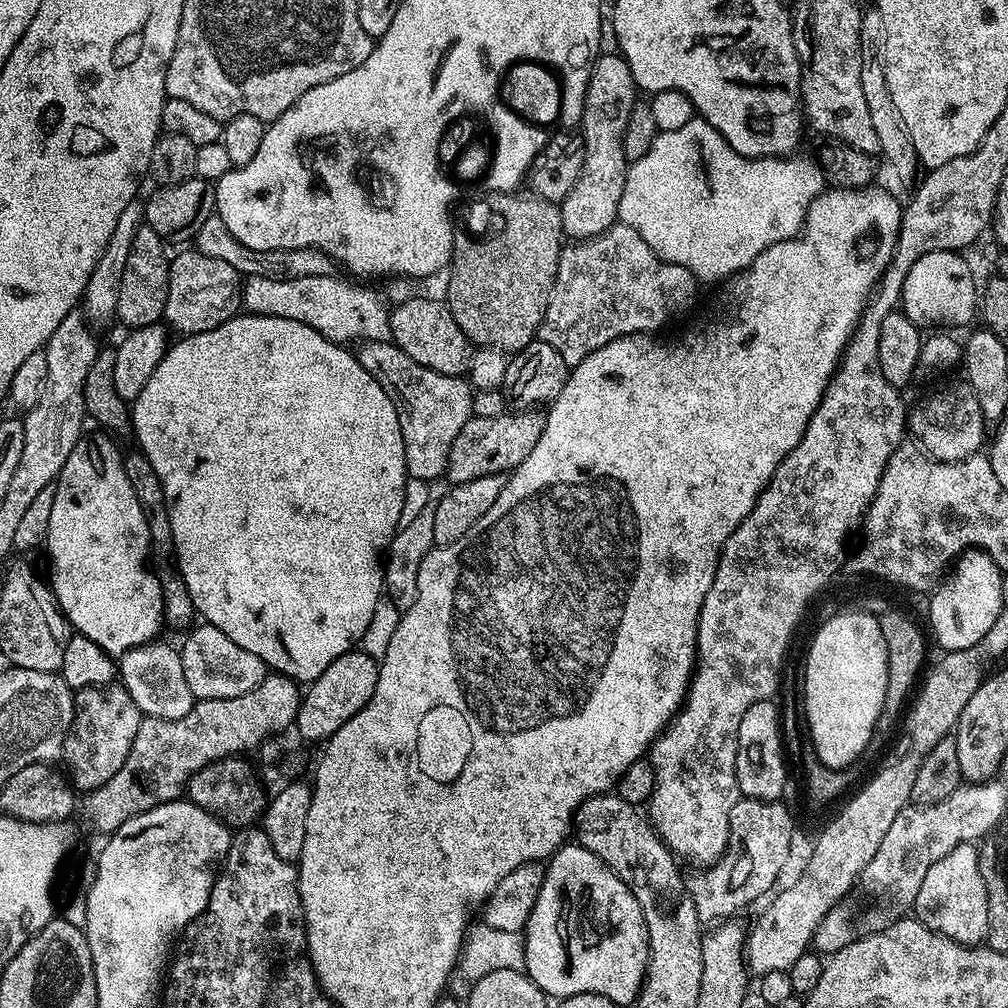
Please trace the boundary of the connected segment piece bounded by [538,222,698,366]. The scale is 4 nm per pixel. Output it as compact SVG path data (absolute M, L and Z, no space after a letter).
M617 222L602 234L589 236L587 240L568 242L561 247L556 281L538 336L554 346L568 365L575 366L582 362L582 358L594 354L594 350L618 338L655 333L655 328L662 327L671 316L686 311L695 302L696 287L696 275L686 270L686 266L664 261L654 254L654 250L650 250L650 246L646 246L646 242L642 242L642 234L638 234L638 230Z

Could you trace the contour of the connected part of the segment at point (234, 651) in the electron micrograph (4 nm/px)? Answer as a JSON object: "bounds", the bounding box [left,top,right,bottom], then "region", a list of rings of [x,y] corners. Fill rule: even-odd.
{"bounds":[178,630,266,700],"region":[[[215,630],[204,631],[208,632],[189,631],[184,645],[179,645],[178,648],[182,658],[182,671],[186,674],[186,682],[196,700],[238,698],[262,683],[266,669],[258,654],[242,650],[242,646],[237,646],[226,634]]]}

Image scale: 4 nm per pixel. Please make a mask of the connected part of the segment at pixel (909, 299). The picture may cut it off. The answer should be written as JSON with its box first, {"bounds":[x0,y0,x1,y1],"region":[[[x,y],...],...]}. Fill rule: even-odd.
{"bounds":[899,252,978,330],"region":[[[931,252],[922,254],[906,282],[902,282],[899,311],[910,318],[921,330],[956,330],[978,316],[978,284],[972,277],[972,268],[960,252]]]}

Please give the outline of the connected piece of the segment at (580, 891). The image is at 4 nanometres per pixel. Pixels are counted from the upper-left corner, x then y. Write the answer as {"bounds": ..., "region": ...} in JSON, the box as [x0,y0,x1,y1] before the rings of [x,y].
{"bounds":[522,842,648,1006],"region":[[[578,842],[565,843],[564,847],[558,849],[553,856],[548,857],[544,870],[544,881],[538,890],[534,910],[530,914],[528,925],[524,927],[522,935],[524,938],[524,968],[527,976],[549,998],[593,992],[594,994],[606,994],[606,998],[610,998],[610,1002],[614,1002],[618,1006],[631,1005],[644,985],[645,976],[648,975],[648,931],[646,922],[642,918],[642,906],[638,906],[638,898],[634,898],[634,894],[630,894],[626,882],[622,882],[622,878],[618,878],[618,874],[614,874],[614,870],[610,870],[610,866],[606,866],[606,862],[602,862],[602,858],[598,858],[598,854],[590,854],[590,850],[586,850]]]}

